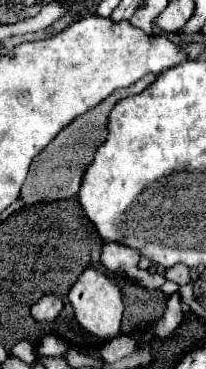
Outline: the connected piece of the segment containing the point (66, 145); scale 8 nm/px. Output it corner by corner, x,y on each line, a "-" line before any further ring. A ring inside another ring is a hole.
149,75
149,79
141,79
141,83
135,83
129,89
121,89
111,93
107,99
103,99
97,107
89,109
85,115
73,119
73,123
69,123
69,127
65,127
47,147
45,151
41,151
41,155
37,155
37,159
33,159
27,179
23,183
21,189
21,207
33,205
33,203
43,203
43,201
57,201
57,199
69,199
77,193
77,187
81,183
81,175
85,171
85,167
89,165
89,159
93,157
93,151
97,149
97,145
105,139
105,129
103,129
103,121
109,115
111,107
121,101
123,97
141,93
145,87
149,87
153,83
153,75

